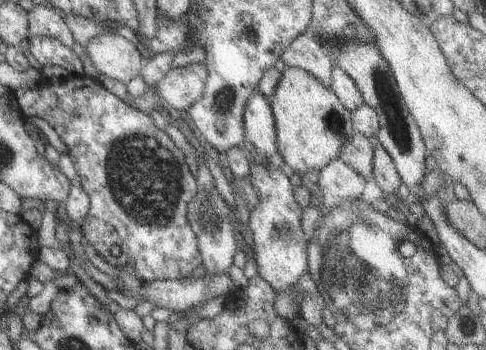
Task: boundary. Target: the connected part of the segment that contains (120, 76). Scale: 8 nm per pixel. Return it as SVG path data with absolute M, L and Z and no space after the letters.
M119 34L94 36L85 49L101 78L108 76L126 84L140 75L144 66L138 45Z

